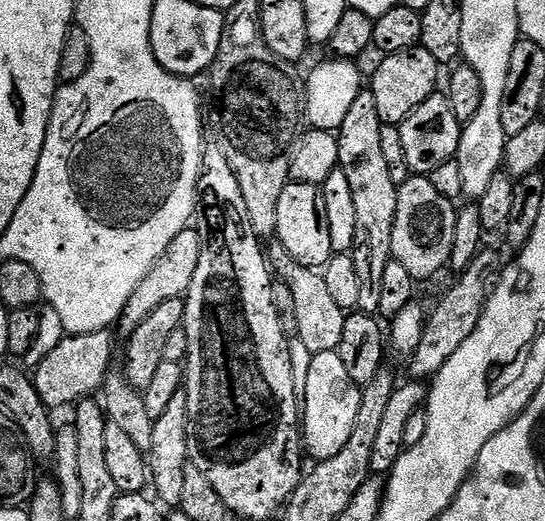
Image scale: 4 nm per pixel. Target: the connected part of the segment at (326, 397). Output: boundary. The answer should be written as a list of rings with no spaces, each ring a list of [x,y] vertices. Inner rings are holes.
[[[324,351],[310,357],[310,366],[304,371],[306,377],[306,393],[304,389],[304,408],[300,413],[300,425],[304,430],[304,449],[314,456],[315,462],[332,459],[332,455],[340,455],[344,451],[344,443],[356,426],[346,421],[346,381],[348,367],[335,351]]]

